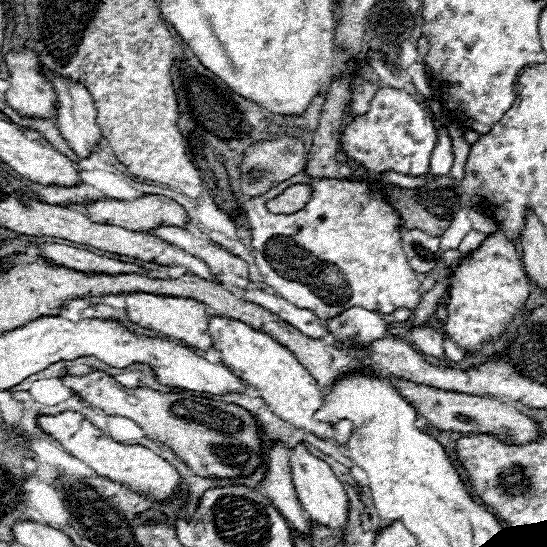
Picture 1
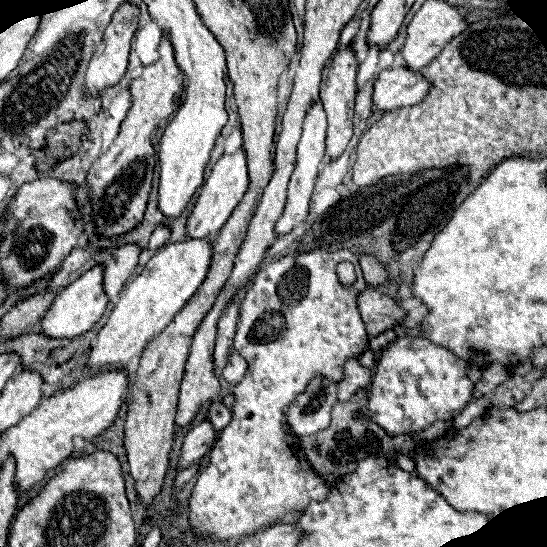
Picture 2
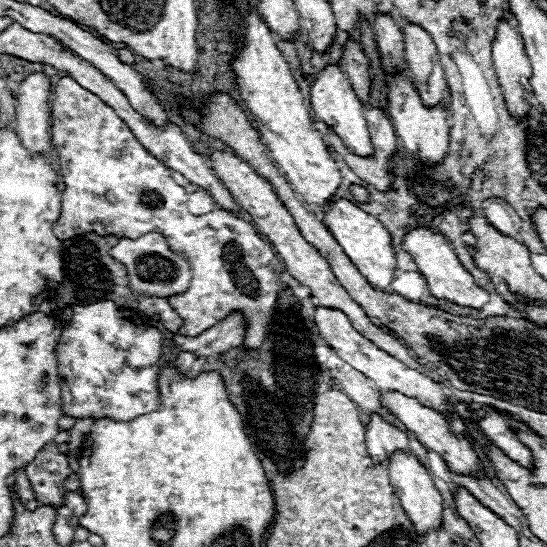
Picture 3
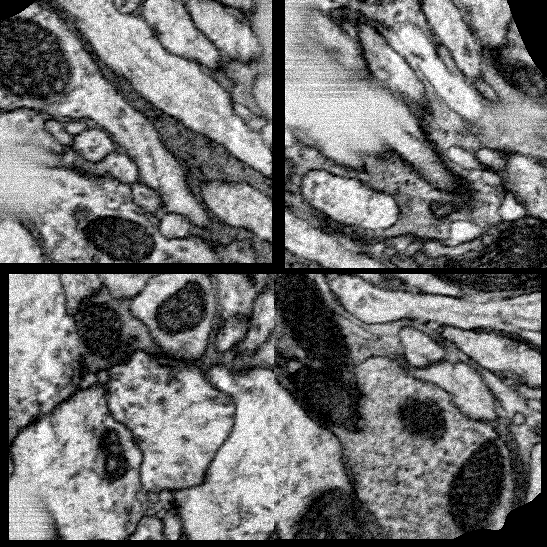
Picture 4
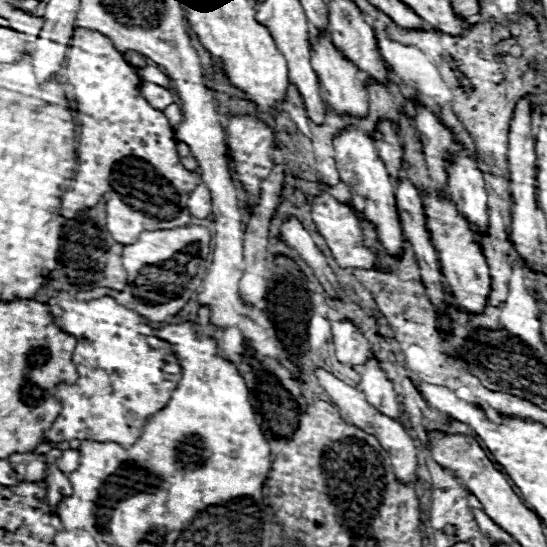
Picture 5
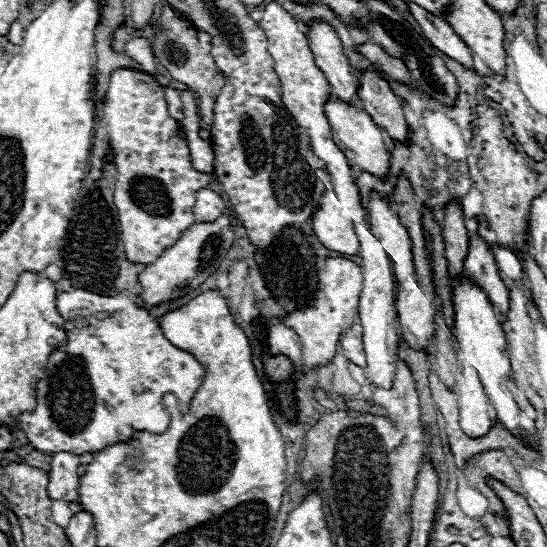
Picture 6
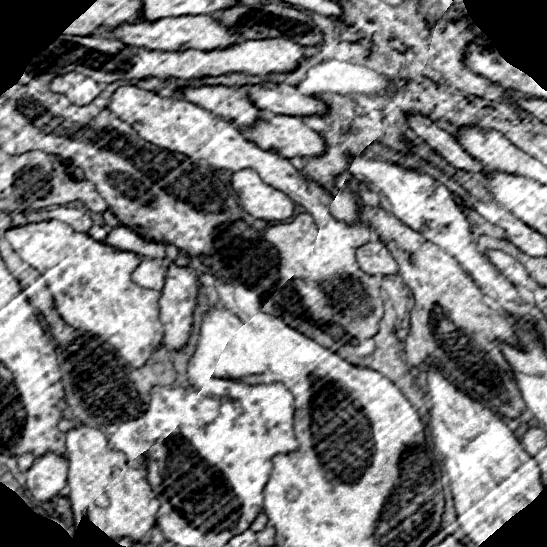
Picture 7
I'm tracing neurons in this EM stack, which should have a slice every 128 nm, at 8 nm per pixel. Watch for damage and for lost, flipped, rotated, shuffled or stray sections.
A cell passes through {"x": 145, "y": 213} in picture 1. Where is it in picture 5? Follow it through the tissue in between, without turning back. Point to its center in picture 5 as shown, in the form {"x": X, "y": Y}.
{"x": 460, "y": 453}

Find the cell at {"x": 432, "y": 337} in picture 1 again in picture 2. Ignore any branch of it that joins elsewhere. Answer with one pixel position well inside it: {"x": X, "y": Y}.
{"x": 201, "y": 438}

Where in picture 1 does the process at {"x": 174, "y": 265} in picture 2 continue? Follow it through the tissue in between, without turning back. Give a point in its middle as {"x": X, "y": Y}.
{"x": 272, "y": 369}

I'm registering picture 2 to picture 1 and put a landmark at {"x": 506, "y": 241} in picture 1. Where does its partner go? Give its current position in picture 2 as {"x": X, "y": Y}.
{"x": 316, "y": 504}

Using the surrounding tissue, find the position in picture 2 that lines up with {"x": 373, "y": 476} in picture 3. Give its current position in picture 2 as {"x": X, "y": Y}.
{"x": 415, "y": 97}

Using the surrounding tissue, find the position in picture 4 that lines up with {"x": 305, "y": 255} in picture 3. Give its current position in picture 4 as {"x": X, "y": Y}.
{"x": 306, "y": 238}

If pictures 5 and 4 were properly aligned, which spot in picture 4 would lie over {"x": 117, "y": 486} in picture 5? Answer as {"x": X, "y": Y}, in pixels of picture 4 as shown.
{"x": 223, "y": 523}

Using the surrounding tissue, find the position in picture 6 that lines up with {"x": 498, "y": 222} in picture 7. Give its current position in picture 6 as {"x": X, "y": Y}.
{"x": 473, "y": 398}

